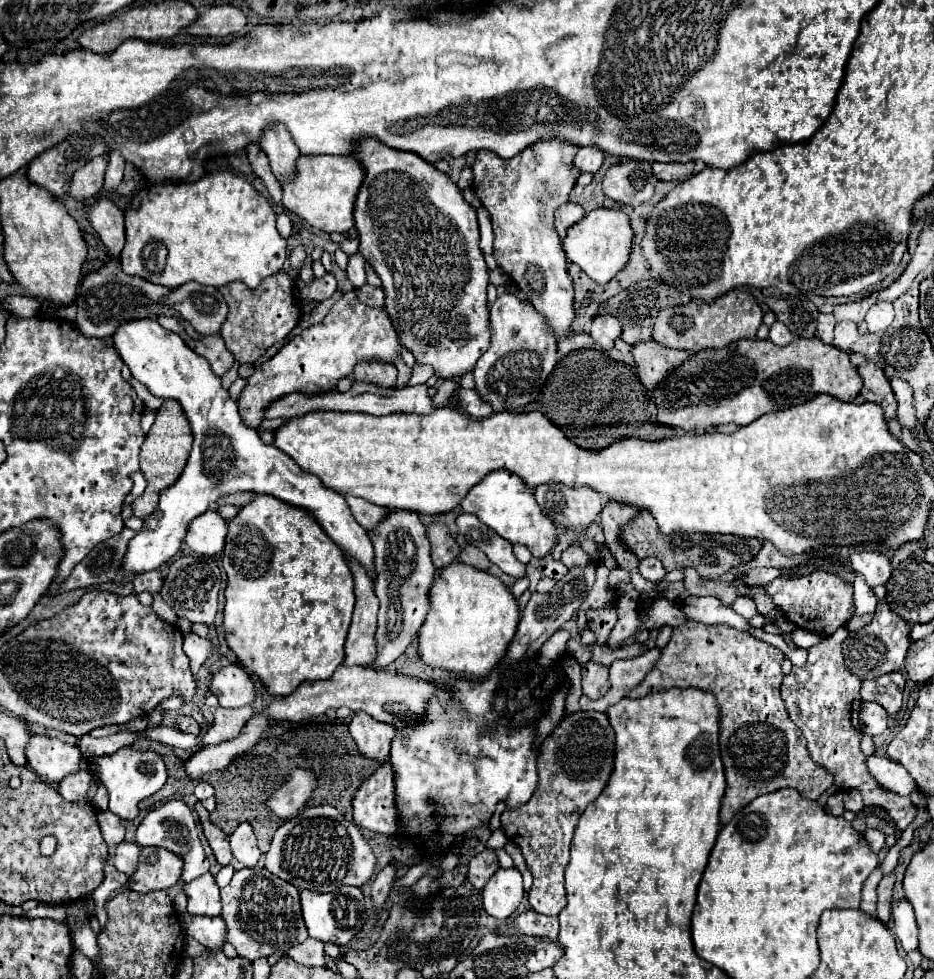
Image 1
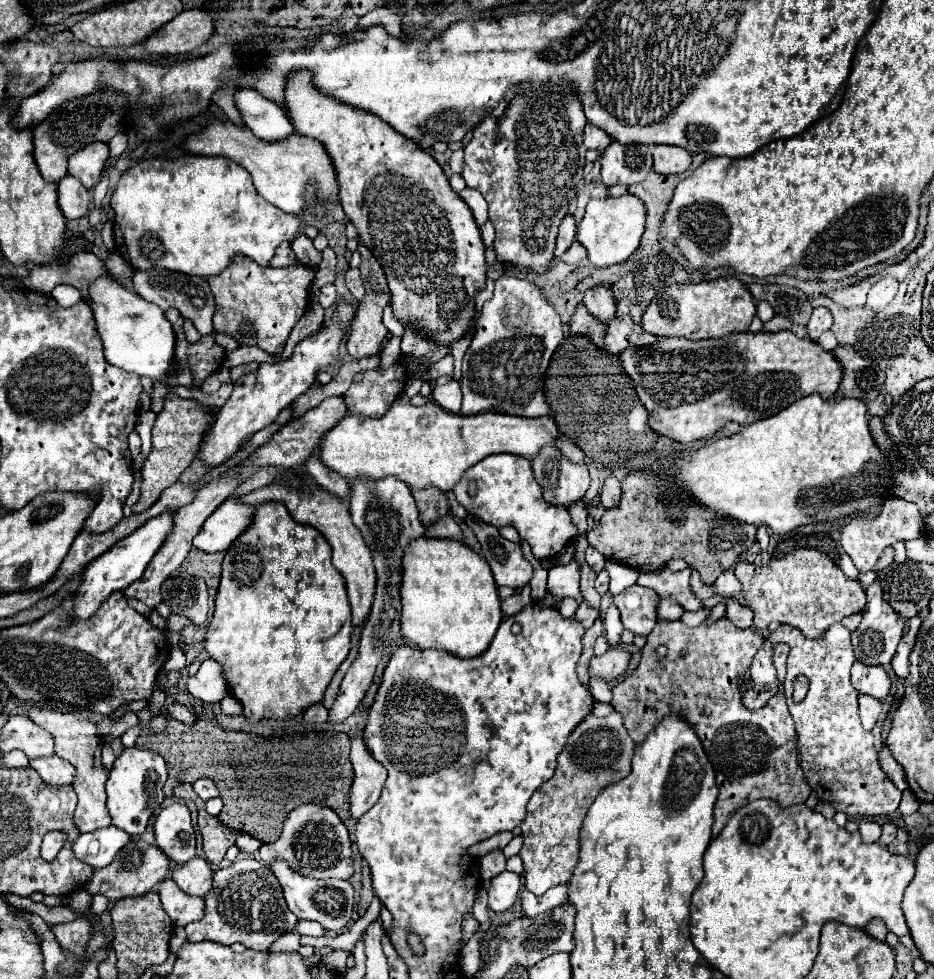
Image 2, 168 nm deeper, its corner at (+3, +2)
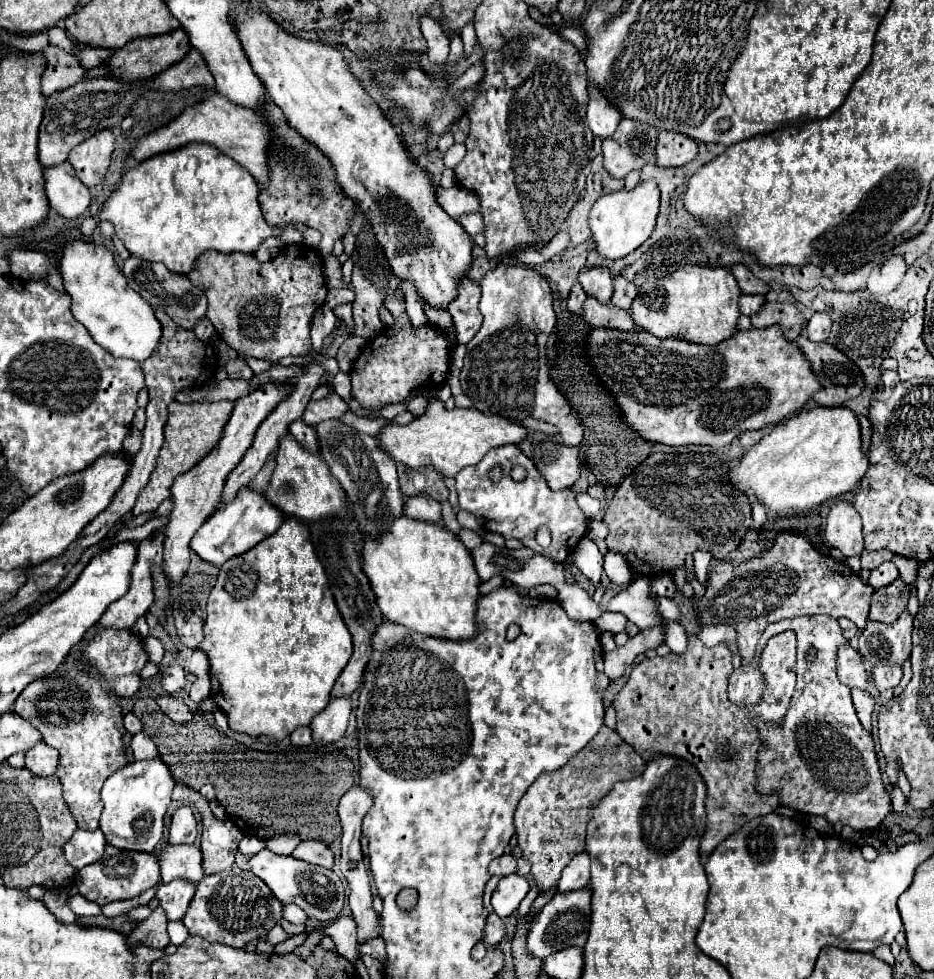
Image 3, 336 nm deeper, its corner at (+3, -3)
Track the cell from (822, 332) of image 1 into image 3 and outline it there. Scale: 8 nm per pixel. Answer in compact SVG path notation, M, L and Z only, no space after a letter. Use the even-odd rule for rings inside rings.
M813 313L807 321L807 333L811 341L827 341L831 333L831 317L827 313Z

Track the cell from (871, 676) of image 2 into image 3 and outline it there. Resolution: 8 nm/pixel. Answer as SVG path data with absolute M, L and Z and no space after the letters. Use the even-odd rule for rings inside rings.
M853 647L839 649L837 675L839 675L841 683L845 683L851 689L867 691L867 687L871 683L867 671L865 671L865 665L863 665L863 657Z

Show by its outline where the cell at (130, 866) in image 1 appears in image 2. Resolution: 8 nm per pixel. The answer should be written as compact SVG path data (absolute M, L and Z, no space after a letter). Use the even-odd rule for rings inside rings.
M107 826L107 828L95 830L95 832L79 834L79 838L75 840L73 852L81 862L87 862L93 868L103 868L113 862L115 854L129 840L131 838L127 836L127 832L123 832L115 826Z

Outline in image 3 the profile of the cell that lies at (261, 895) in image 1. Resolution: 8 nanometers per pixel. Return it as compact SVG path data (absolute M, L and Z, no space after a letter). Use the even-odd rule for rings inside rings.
M231 867L203 877L197 893L189 905L187 917L183 917L189 935L199 935L207 941L223 943L229 947L245 947L261 933L273 929L283 921L283 905L271 893L271 889L251 871Z

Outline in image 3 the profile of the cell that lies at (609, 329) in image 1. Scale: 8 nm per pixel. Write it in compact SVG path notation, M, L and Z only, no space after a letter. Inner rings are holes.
M599 267L585 269L579 275L579 283L583 285L587 295L595 297L597 301L609 303L609 299L613 295L613 277L607 269L599 269Z

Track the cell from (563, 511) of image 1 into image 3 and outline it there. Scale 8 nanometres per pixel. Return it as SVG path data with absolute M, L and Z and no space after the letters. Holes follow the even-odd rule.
M529 431L529 439L519 449L535 463L553 491L571 489L581 475L581 459L575 447L567 447L559 435Z

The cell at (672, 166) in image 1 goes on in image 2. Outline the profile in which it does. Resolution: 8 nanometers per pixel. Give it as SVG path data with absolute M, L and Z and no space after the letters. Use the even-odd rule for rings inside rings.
M653 146L653 170L659 174L681 174L689 170L691 154L679 146Z

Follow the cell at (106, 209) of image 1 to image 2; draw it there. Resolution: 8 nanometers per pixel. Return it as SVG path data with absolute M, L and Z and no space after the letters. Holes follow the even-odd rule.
M65 176L57 182L57 202L65 218L81 218L89 214L89 192L75 176Z

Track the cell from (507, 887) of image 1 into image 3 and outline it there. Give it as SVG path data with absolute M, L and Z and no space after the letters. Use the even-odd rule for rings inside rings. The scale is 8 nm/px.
M507 875L499 881L497 889L493 891L493 897L491 897L491 905L493 905L493 911L505 919L509 917L511 913L517 911L519 903L523 901L523 897L529 893L529 883L525 877L519 877L519 875Z

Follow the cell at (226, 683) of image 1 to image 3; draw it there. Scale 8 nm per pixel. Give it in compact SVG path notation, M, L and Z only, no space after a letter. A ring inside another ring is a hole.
M173 665L173 667L165 667L165 669L163 669L161 687L163 687L167 693L177 693L177 691L183 689L185 685L187 685L187 677L185 677L183 667Z

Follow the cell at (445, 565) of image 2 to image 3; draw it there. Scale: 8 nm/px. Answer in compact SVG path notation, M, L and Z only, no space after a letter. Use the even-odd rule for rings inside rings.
M403 515L377 541L365 537L363 571L387 621L403 625L411 633L437 639L469 641L479 635L477 603L481 579L471 551L449 529L419 525L419 521Z

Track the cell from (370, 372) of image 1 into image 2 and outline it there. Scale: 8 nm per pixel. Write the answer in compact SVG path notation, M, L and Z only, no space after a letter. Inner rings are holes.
M359 244L359 254L361 254L361 280L363 280L363 286L365 286L365 296L363 300L359 300L357 304L357 312L355 312L355 320L351 324L351 332L347 336L347 352L359 360L359 358L365 358L365 356L371 356L371 354L381 354L381 346L387 338L387 328L383 326L381 322L381 312L383 312L383 306L391 300L391 292L389 292L389 286L387 286L387 280L385 280L385 274L383 274L383 268L379 266L379 262L375 260L375 256L363 246Z

